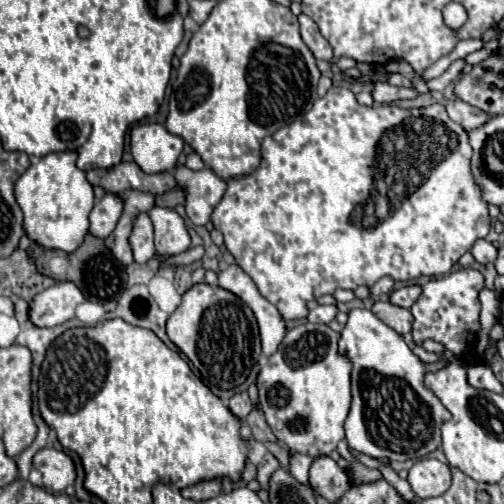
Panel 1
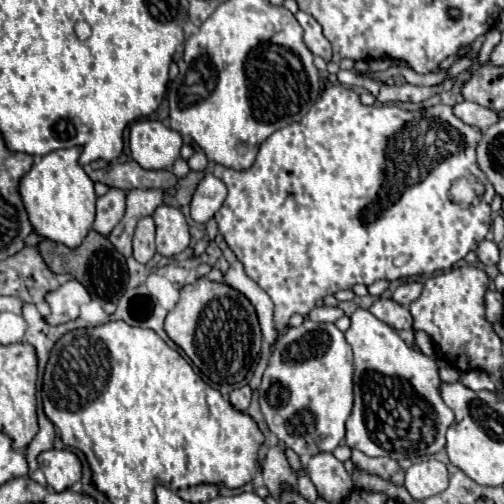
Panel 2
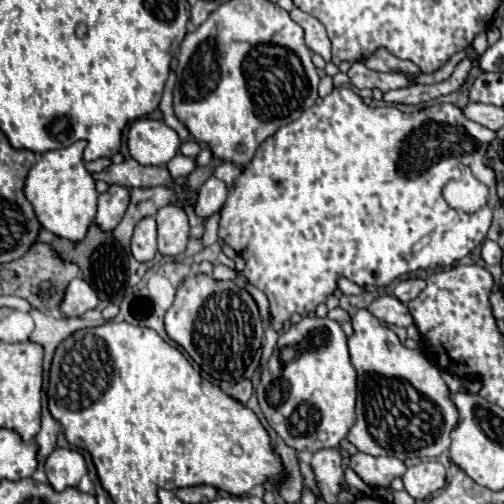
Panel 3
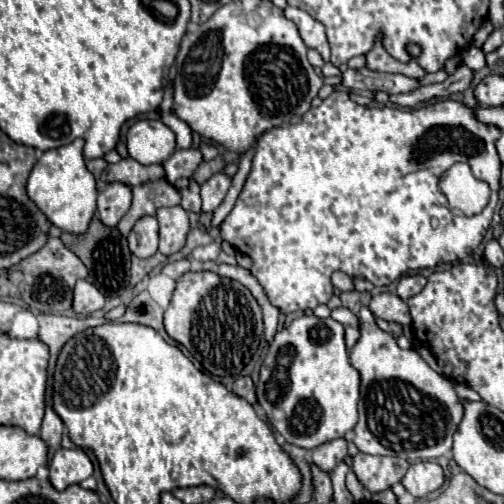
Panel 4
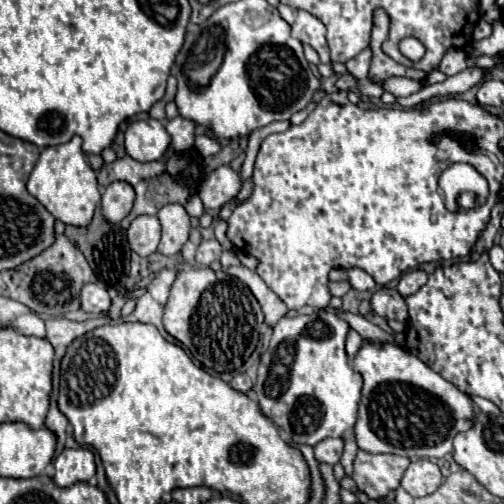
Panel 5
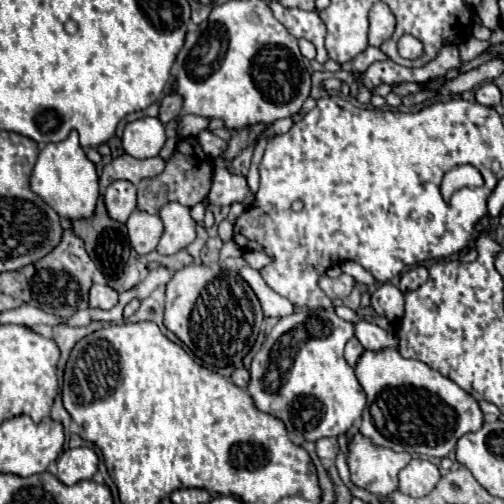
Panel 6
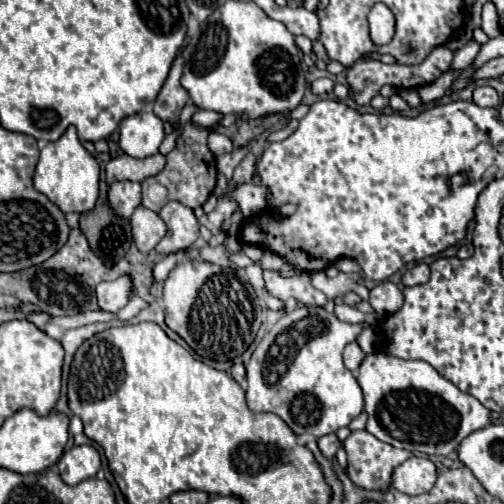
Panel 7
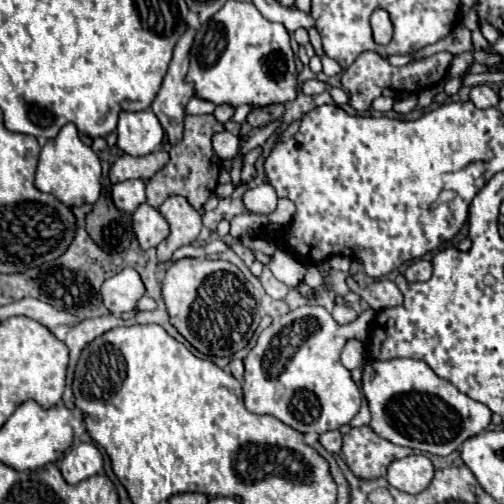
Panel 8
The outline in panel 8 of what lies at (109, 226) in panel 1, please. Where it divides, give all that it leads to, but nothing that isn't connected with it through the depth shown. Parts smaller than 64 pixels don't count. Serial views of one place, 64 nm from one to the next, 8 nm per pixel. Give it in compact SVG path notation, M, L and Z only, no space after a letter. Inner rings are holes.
M124 180L112 188L114 204L124 212L134 212L140 204L146 202L146 182L144 180Z

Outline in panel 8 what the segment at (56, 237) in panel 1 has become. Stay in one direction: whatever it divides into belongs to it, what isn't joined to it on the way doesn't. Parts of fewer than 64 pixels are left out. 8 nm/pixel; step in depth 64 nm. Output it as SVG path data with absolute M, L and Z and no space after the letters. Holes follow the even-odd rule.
M66 124L56 138L48 140L42 146L40 162L36 170L36 188L42 192L54 194L66 206L80 206L80 204L94 204L100 196L100 176L102 166L98 156L90 146L80 140L80 134L74 124Z

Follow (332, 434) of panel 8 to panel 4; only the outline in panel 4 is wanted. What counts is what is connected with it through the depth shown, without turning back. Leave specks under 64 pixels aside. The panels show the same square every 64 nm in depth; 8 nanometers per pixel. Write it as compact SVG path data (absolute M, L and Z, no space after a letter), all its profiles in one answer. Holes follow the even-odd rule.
M344 438L330 440L328 444L322 444L320 448L314 448L312 450L312 462L316 466L320 466L322 470L332 472L334 466L338 462L342 462L346 454L348 454L348 446L346 446L346 440Z

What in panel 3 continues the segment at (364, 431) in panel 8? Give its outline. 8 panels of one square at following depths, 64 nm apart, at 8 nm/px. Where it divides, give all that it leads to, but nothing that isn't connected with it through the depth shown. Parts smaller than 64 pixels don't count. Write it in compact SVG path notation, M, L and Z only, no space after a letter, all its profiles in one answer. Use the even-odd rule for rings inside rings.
M358 452L350 458L350 468L368 484L386 488L390 482L406 472L406 464L402 460L390 458L390 456L370 456L364 452Z

